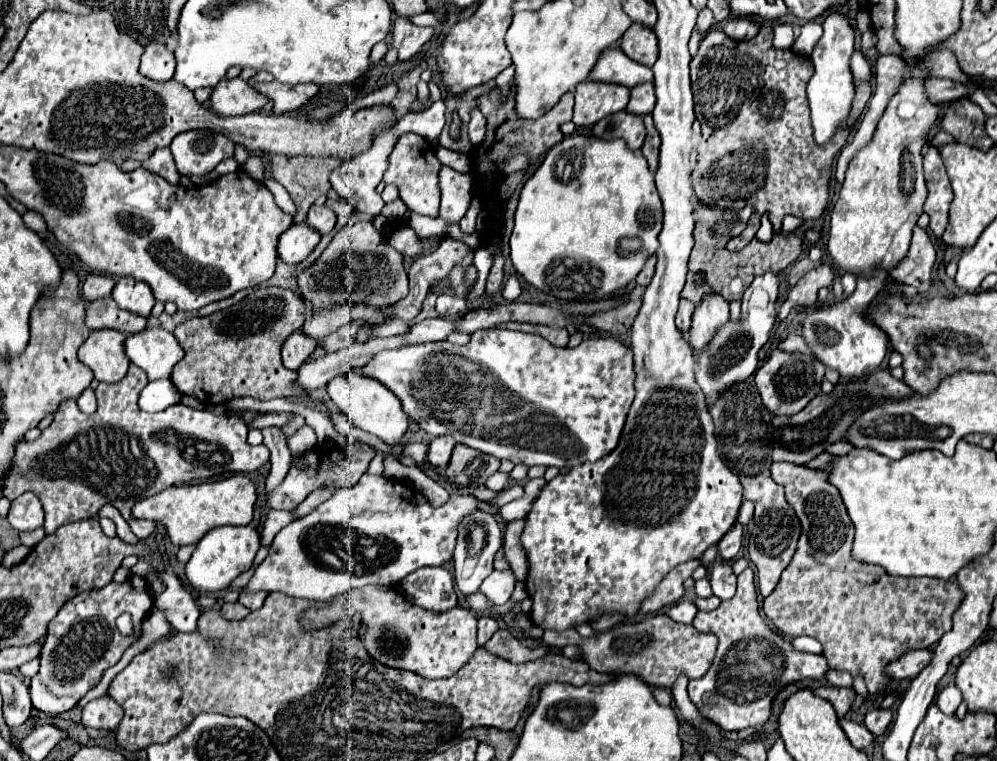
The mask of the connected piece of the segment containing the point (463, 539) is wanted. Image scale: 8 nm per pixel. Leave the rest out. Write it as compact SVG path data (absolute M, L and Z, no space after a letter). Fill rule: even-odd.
M475 509L471 515L465 515L459 523L459 535L457 535L457 545L455 545L455 555L453 555L453 577L455 585L463 595L479 591L479 585L487 575L493 571L493 561L497 551L503 547L503 527L491 515L489 511Z

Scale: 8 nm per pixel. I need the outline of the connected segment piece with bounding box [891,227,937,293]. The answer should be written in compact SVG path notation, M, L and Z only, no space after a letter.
M915 227L909 255L903 259L903 263L899 263L893 269L891 277L913 285L919 293L925 293L931 287L935 257L937 257L937 251L935 251L927 231L921 227Z

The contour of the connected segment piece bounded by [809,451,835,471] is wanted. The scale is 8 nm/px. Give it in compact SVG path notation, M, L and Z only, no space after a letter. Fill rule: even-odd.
M821 453L821 455L817 455L811 463L809 463L809 467L819 467L819 469L829 469L831 467L831 463L835 461L835 455L831 455L831 453Z

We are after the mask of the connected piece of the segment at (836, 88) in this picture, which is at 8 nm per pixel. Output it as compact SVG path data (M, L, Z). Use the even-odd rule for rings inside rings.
M835 9L823 21L823 35L817 41L811 55L815 73L807 83L811 127L813 127L813 139L817 145L825 145L851 115L851 103L855 99L855 85L853 85L853 73L851 73L853 53L855 53L855 29L849 17L843 11Z

